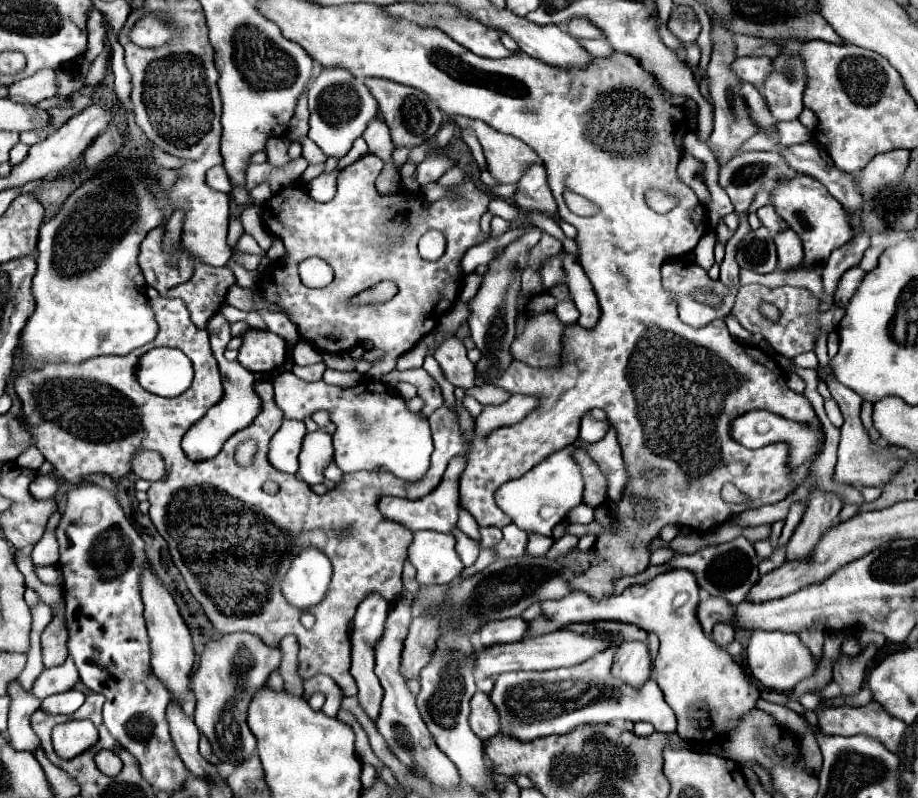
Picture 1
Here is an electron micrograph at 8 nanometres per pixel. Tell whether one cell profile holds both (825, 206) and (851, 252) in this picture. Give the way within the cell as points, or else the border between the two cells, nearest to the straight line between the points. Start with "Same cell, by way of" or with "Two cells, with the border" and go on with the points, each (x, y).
Two cells, with the border (823, 265), (834, 249), (843, 247), (854, 238), (855, 228)

